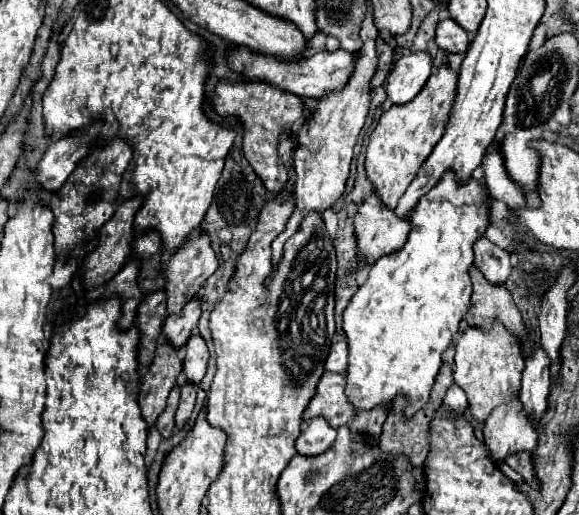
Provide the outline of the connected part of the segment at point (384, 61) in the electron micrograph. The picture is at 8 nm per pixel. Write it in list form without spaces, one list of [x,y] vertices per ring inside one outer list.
[[[381,37],[377,39],[377,55],[379,55],[379,65],[377,65],[377,71],[373,75],[373,81],[371,85],[373,87],[379,87],[385,83],[391,67],[393,67],[393,57],[395,57],[395,51],[391,49],[389,43],[385,43]]]

